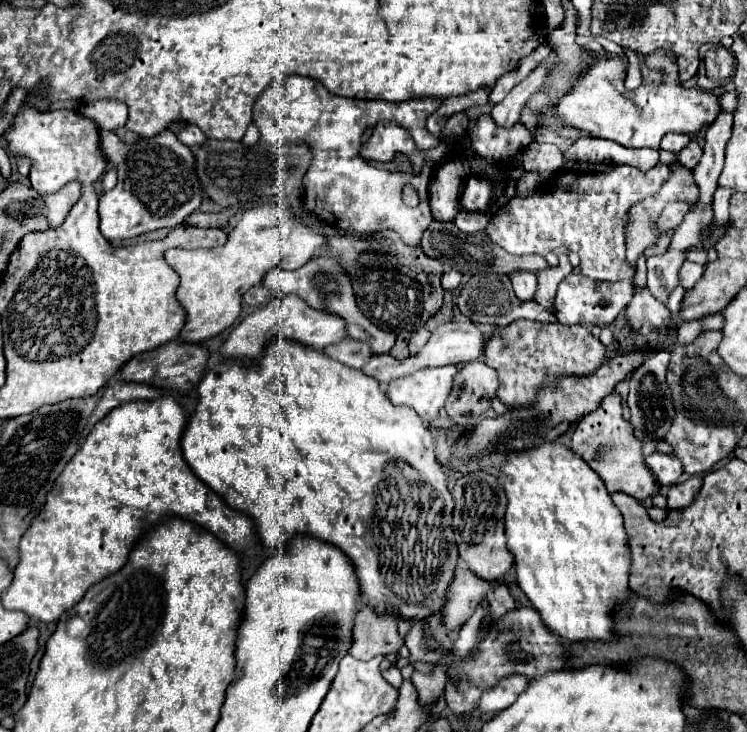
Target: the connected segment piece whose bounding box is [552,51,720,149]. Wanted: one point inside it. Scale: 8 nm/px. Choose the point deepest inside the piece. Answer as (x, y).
(598, 104)

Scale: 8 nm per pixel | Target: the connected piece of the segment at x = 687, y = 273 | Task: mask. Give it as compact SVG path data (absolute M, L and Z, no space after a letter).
M686 261L680 269L680 283L684 285L684 289L690 289L692 285L696 285L696 281L702 277L702 273L704 273L704 265Z

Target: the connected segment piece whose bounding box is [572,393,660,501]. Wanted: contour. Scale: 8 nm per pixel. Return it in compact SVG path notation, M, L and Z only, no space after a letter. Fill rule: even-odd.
M616 393L608 395L600 407L588 415L584 415L572 431L572 451L576 455L580 455L604 481L606 489L610 493L620 491L626 495L632 495L638 501L644 501L648 497L652 497L654 491L660 491L660 487L656 485L652 473L648 471L648 467L642 463L642 441L634 437L632 427L626 419L622 419L622 403L620 397Z

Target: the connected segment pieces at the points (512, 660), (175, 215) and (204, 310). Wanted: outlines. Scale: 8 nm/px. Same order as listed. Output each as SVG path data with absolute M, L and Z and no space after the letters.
M518 607L496 621L488 631L482 633L478 649L480 653L474 659L462 659L448 669L446 705L454 715L472 711L472 705L468 705L468 687L478 687L480 691L484 691L496 685L502 677L514 673L520 673L528 679L538 677L548 671L560 671L566 661L564 643L544 627L540 615L532 607Z
M166 129L160 135L154 135L150 139L136 139L132 145L122 143L112 131L100 131L100 139L102 139L104 155L118 169L118 185L100 197L100 211L98 211L100 213L100 231L108 241L134 239L148 231L176 227L192 211L196 211L200 207L204 193L200 189L200 181L196 179L196 159L192 155L192 151L186 145L182 145L172 131Z
M264 203L258 207L250 207L242 213L240 221L236 223L234 231L228 235L228 243L222 247L214 247L214 249L170 249L166 251L166 261L168 265L180 275L180 287L178 287L178 301L182 303L182 307L186 309L186 325L180 331L180 339L188 341L188 343L198 343L202 339L214 337L218 333L222 333L224 329L228 329L240 315L242 309L242 295L252 289L254 285L258 285L264 275L270 269L298 269L300 265L304 265L312 255L316 255L316 251L320 251L324 247L324 239L326 235L322 231L316 231L316 227L310 227L308 223L300 221L288 207L280 205L280 203Z

